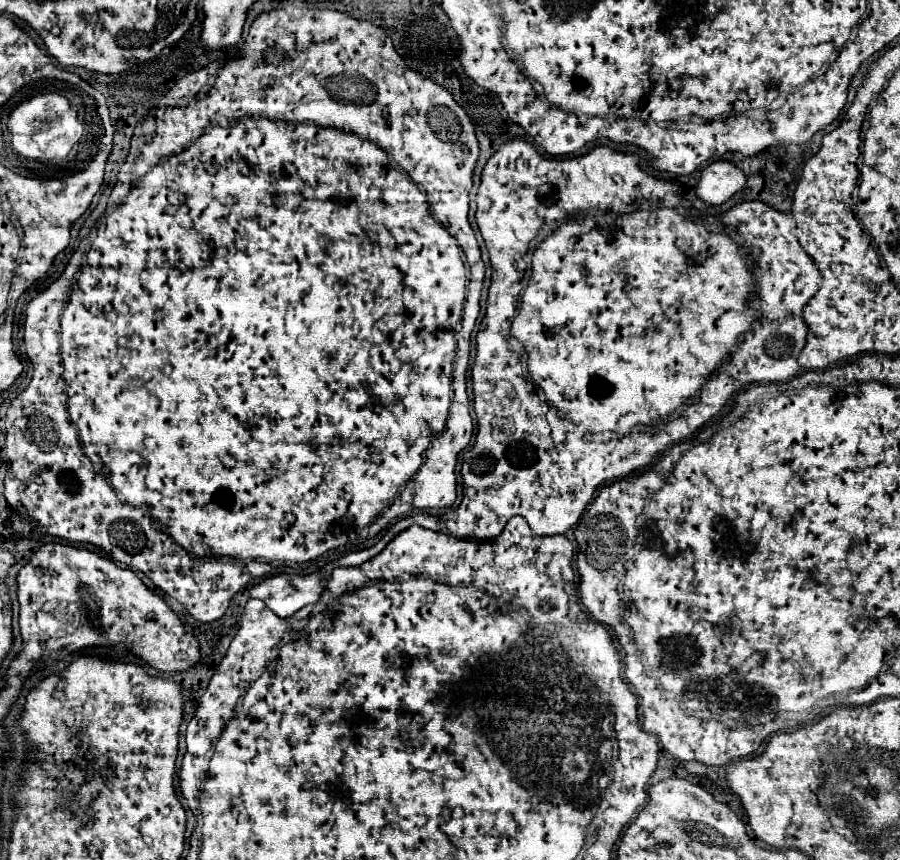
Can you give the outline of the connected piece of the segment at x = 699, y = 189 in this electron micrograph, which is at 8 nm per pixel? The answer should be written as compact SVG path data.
M715 161L701 171L701 179L695 185L695 195L707 205L721 205L731 199L743 185L743 171L739 171L729 161Z

